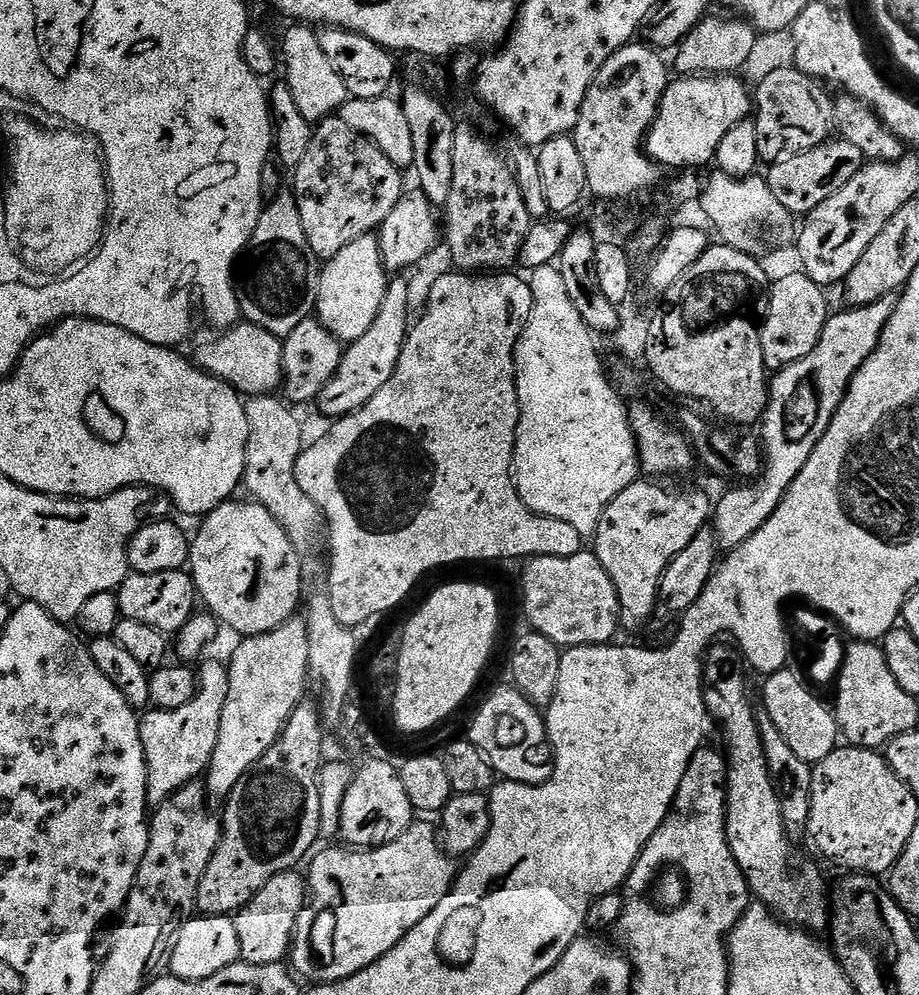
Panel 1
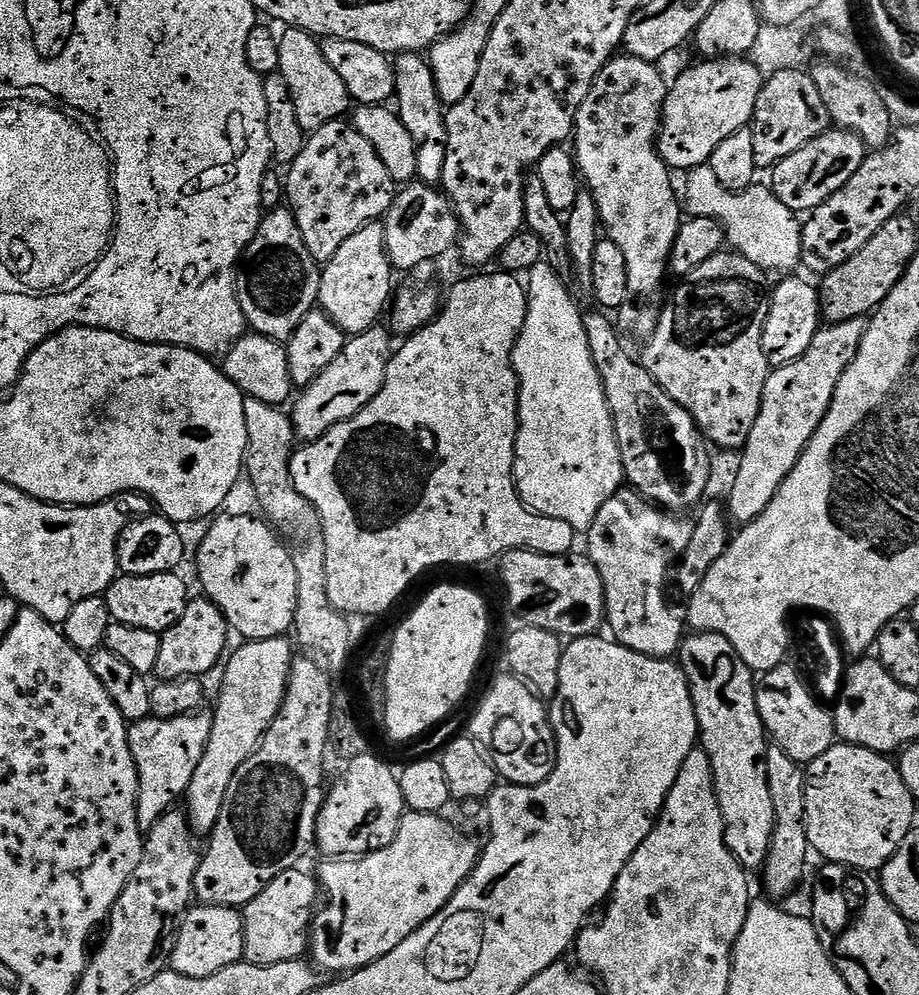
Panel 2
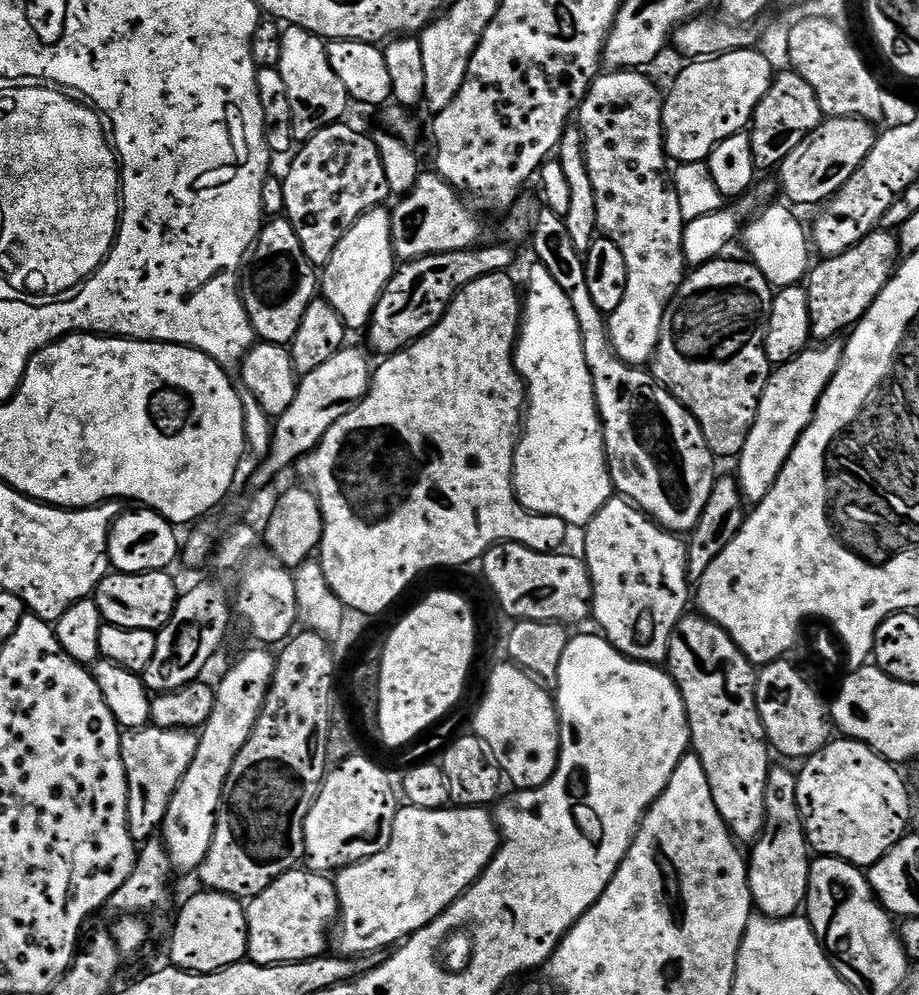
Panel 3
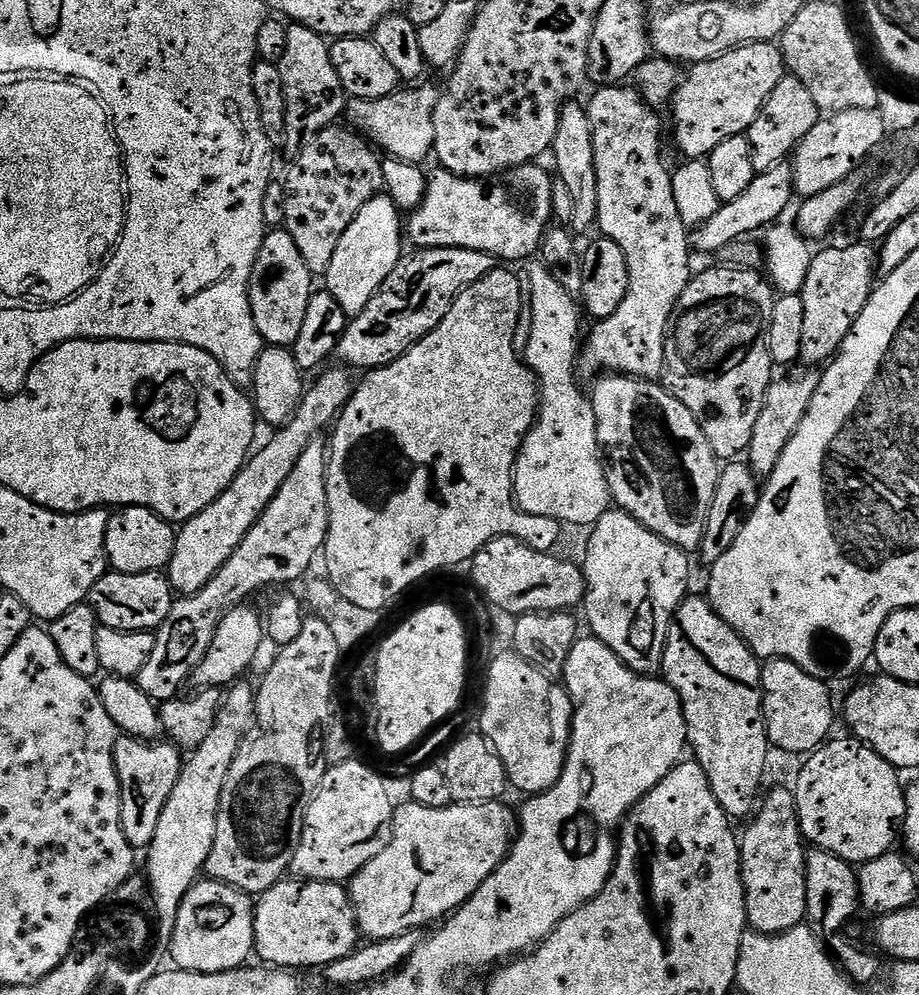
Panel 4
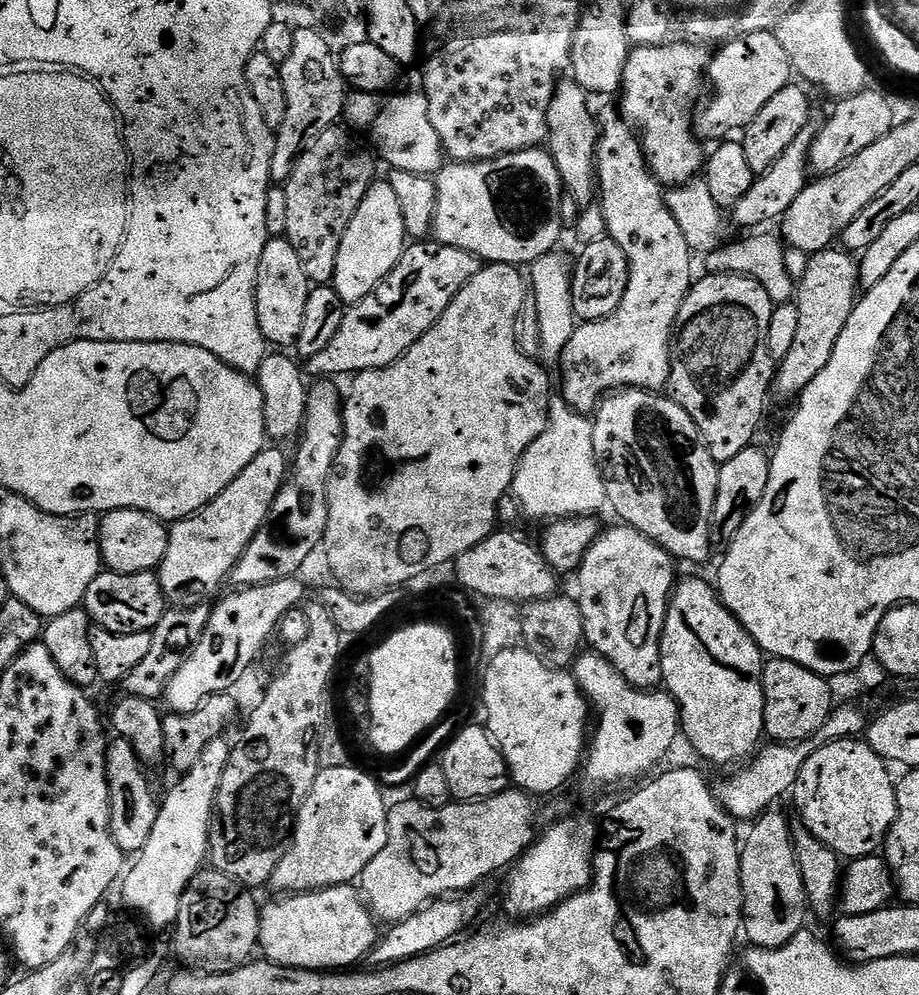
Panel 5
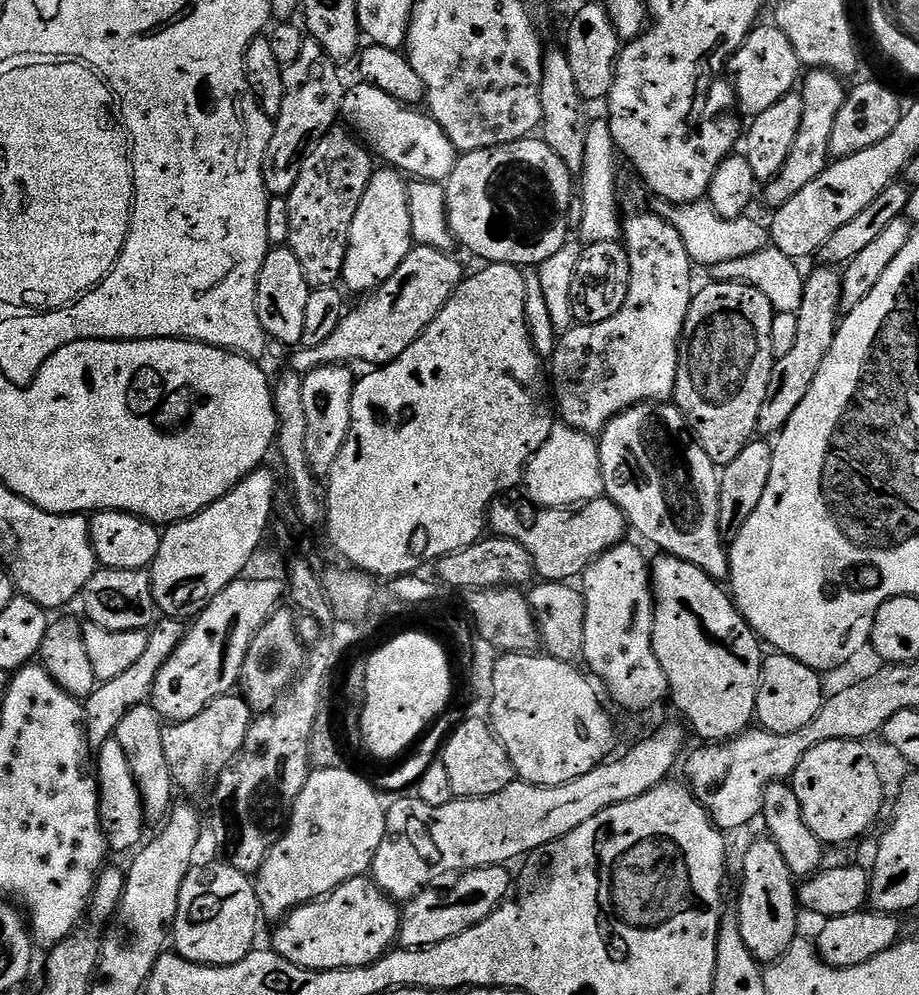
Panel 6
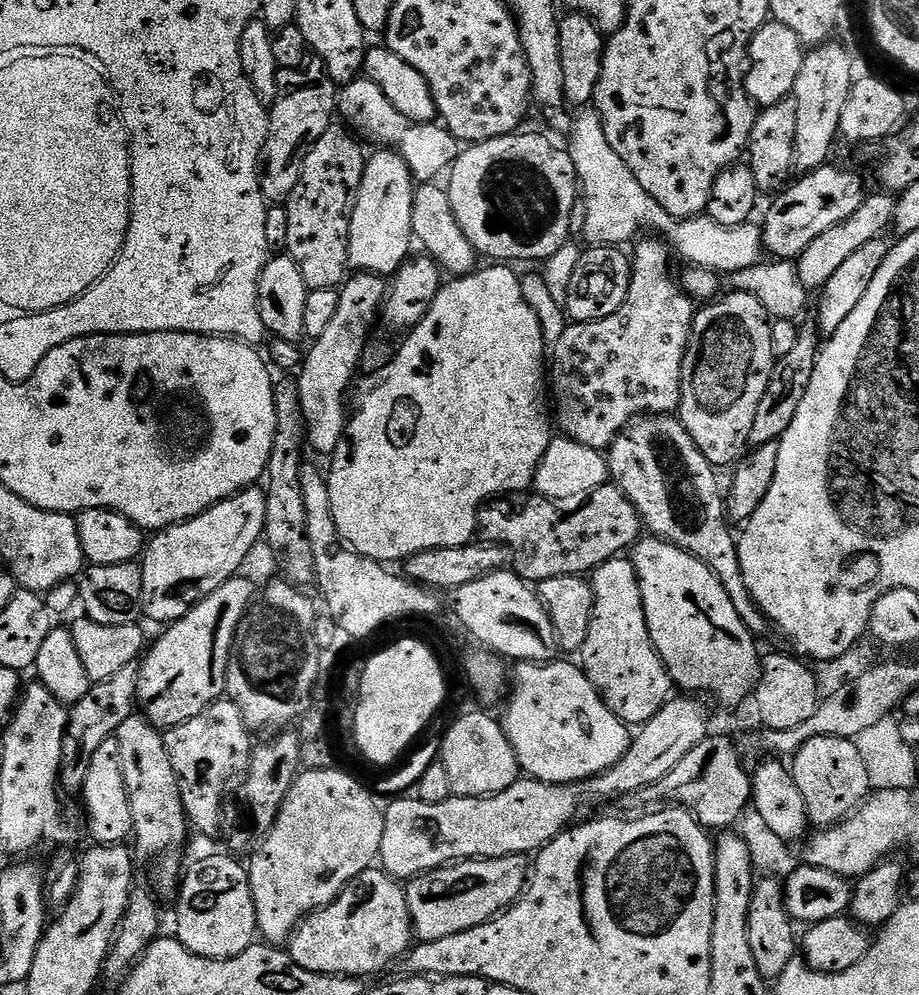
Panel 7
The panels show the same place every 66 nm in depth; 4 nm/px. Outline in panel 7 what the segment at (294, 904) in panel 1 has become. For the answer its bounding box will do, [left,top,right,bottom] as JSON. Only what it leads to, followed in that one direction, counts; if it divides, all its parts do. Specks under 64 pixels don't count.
[286,866,413,978]

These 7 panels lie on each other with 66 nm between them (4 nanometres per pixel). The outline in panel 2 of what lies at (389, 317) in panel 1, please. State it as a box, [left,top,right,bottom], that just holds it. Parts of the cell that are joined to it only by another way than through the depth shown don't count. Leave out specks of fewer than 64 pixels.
[290,326,393,441]

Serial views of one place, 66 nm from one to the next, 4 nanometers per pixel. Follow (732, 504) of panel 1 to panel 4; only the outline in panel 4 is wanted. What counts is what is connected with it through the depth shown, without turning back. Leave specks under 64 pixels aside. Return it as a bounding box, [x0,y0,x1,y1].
[746,370,820,478]

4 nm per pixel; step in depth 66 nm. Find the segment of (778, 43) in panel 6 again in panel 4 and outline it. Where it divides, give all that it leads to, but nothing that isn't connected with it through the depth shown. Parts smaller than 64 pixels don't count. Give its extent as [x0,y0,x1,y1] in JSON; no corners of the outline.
[670,43,785,158]

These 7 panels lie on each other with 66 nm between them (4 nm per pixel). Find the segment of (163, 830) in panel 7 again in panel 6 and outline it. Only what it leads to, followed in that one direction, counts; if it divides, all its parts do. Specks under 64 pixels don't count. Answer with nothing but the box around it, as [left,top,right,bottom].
[114,703,174,821]

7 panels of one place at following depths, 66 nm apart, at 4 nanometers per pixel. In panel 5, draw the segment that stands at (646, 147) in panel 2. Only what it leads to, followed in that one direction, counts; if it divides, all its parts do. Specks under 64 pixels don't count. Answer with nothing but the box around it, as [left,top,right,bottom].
[558,115,694,414]

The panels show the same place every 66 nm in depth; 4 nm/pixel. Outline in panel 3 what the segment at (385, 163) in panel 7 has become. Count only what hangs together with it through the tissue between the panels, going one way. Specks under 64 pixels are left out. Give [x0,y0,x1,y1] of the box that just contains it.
[322,206,398,329]

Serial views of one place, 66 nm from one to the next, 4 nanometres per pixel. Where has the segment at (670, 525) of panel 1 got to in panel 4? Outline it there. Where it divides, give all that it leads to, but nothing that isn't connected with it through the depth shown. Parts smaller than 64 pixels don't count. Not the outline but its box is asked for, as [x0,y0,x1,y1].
[582,510,689,677]

